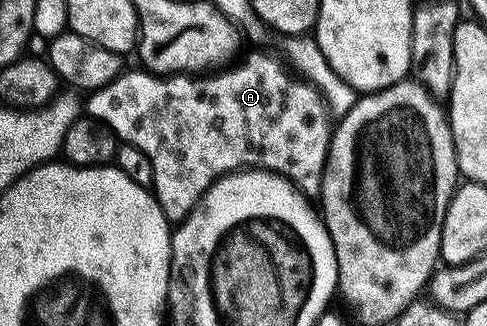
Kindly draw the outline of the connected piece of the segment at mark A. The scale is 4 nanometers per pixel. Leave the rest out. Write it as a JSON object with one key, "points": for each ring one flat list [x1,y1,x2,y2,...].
{"points":[[252,52,245,58,242,64,237,63,235,66,232,66,237,66,237,68,229,67,227,70,220,70,215,74,201,75,199,78,192,74,161,76,147,70,139,70,140,72,124,70,106,86,95,89,89,95,92,97,86,100,86,112,87,115,94,117,95,120,101,120,114,133,117,141,138,146,138,150,142,150,142,154,146,154,146,158,150,158,150,166,154,170,151,191,154,193,157,202,160,204,160,209,164,211,164,216,169,222,179,222,186,219,189,212,195,208,197,202,203,198,204,192,215,180,237,170,277,172,280,176,285,176,286,179,295,184,297,189,303,192,305,196,316,198,320,195,320,183,324,177,324,164,328,160,328,146,332,143,332,133,334,131,333,125,331,123,328,125,330,113,323,97,317,92,316,88,300,78,293,78,294,80,291,80,284,73,284,70,286,71,285,65,280,60,279,62,274,57,267,56,264,52]]}

